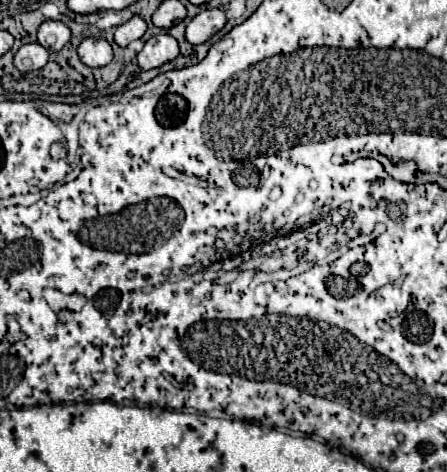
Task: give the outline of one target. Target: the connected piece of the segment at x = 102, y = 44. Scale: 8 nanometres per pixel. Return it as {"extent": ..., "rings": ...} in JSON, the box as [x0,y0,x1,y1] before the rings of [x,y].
{"extent":[78,38,112,68],"rings":[[[88,38],[78,46],[80,60],[90,68],[102,68],[112,62],[112,46],[106,40]]]}

